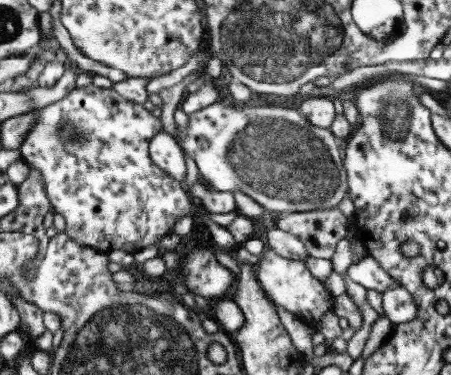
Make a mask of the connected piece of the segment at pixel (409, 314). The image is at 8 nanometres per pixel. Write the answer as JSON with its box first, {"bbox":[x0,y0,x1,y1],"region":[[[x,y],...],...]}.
{"bbox":[381,286,416,326],"region":[[[397,286],[381,294],[384,316],[392,322],[393,326],[410,323],[416,319],[416,304],[403,287]]]}

